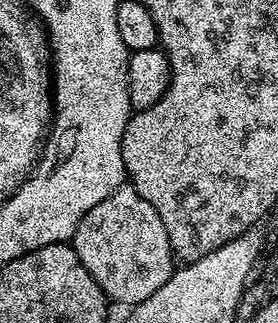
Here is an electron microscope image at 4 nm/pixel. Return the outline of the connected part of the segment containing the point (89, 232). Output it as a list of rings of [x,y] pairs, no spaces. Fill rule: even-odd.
[[[128,183],[82,215],[70,244],[78,259],[82,259],[82,267],[94,275],[98,287],[102,287],[109,302],[115,304],[116,301],[127,307],[142,304],[174,272],[172,244],[158,211]]]

